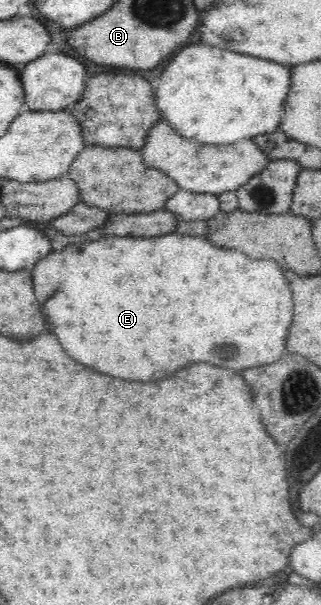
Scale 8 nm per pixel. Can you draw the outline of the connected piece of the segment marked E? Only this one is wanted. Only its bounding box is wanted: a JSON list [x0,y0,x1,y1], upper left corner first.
[32,233,294,381]

